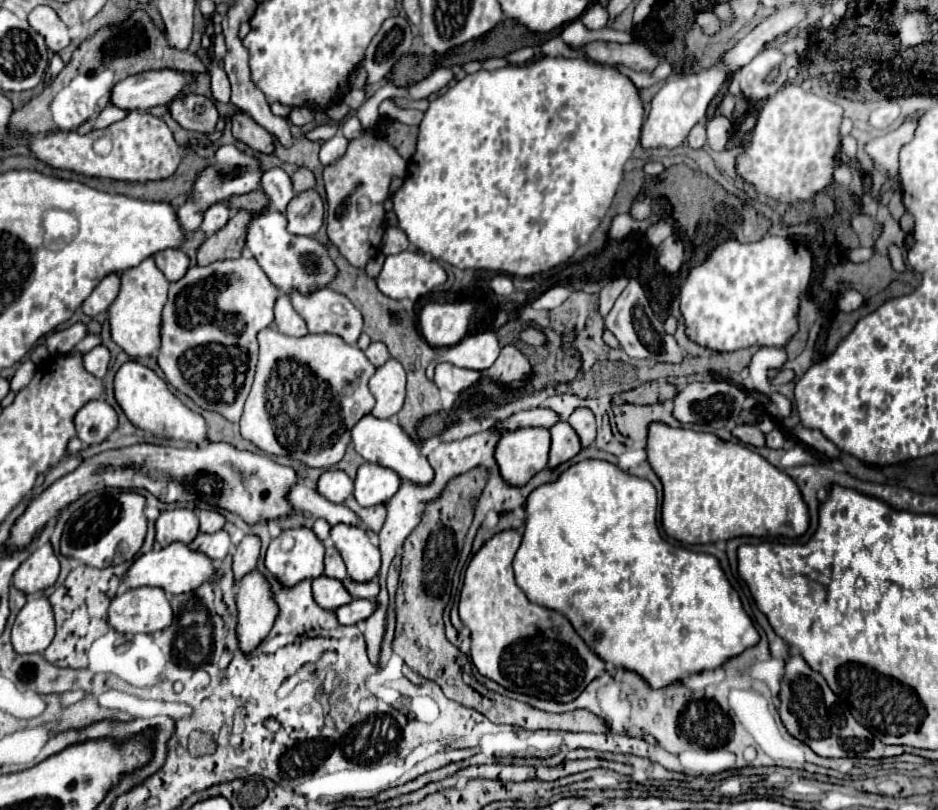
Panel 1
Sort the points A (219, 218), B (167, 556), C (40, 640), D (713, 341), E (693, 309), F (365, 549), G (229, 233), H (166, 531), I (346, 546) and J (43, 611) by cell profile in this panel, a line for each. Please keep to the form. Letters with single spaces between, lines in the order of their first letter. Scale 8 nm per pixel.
A
B
C J
D E
F I
G
H

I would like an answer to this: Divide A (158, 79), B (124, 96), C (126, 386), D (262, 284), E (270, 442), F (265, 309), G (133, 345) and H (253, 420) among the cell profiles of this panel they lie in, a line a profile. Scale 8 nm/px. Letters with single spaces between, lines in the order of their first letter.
A B
C
D F
E H
G

